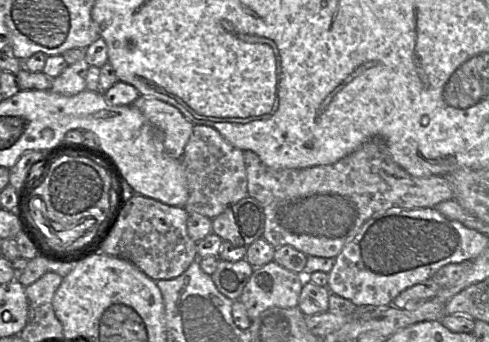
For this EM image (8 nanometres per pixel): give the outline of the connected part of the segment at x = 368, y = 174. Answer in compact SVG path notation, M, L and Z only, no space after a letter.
M377 136L333 164L304 169L274 169L266 166L253 151L243 150L243 154L248 196L261 204L265 215L263 238L274 248L289 245L307 256L336 258L362 225L378 212L392 208L433 208L442 201L454 199L452 186L446 177L410 175L392 160L386 142Z

